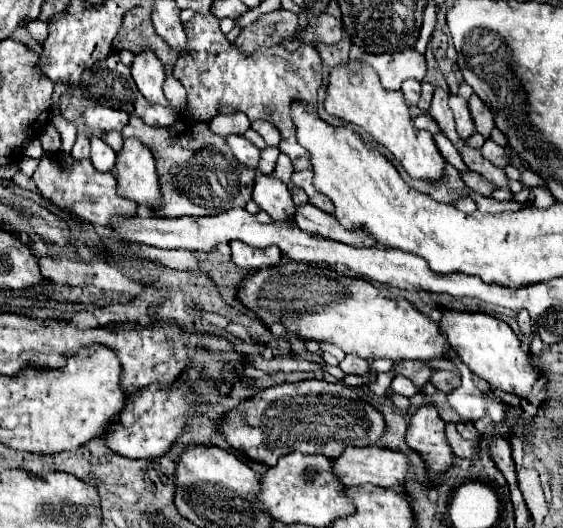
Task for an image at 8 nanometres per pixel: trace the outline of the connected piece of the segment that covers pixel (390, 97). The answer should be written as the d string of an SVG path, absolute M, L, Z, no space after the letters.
M350 60L334 66L328 76L324 108L328 114L338 116L372 134L378 144L382 144L394 154L394 158L402 164L402 168L410 174L410 178L430 180L430 182L442 178L446 162L438 152L432 134L416 130L412 126L410 108L404 102L404 94L400 94L400 90L396 92L384 90L372 66L364 66L364 62L360 60Z

